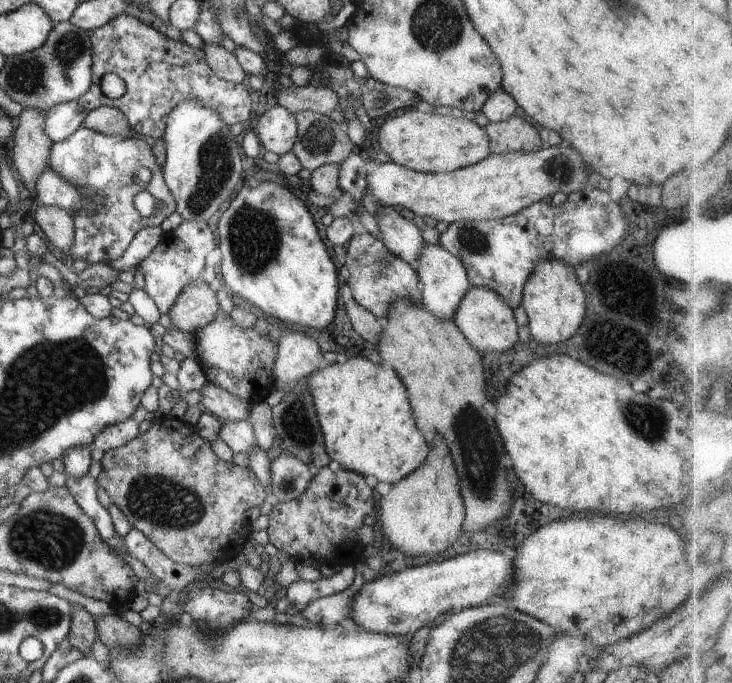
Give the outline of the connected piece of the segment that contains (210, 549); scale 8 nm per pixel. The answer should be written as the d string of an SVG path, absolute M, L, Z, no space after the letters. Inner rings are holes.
M162 416L152 420L152 426L145 432L140 433L134 440L118 448L111 448L106 451L101 459L102 470L95 479L100 488L104 488L113 503L122 511L122 514L131 522L134 529L145 534L170 560L177 563L200 567L209 564L221 564L234 560L238 554L247 547L250 535L253 532L251 523L244 514L246 510L254 506L260 506L264 501L269 500L268 490L257 479L257 476L248 467L235 465L230 461L220 459L210 447L210 442L190 430L190 425L174 416Z

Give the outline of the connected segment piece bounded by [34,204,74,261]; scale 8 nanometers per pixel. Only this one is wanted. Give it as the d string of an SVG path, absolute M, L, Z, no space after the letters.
M38 205L34 212L36 226L42 228L48 242L52 242L69 259L69 248L74 238L74 223L71 214L56 205Z

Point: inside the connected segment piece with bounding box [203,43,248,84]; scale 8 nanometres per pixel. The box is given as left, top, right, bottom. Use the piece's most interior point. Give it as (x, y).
(224, 63)

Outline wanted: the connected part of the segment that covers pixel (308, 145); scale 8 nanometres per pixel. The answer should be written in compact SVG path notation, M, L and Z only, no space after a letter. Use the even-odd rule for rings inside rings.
M300 111L295 114L298 138L293 146L294 154L306 170L313 171L319 166L341 164L357 147L347 134L343 123L336 123L328 115Z

